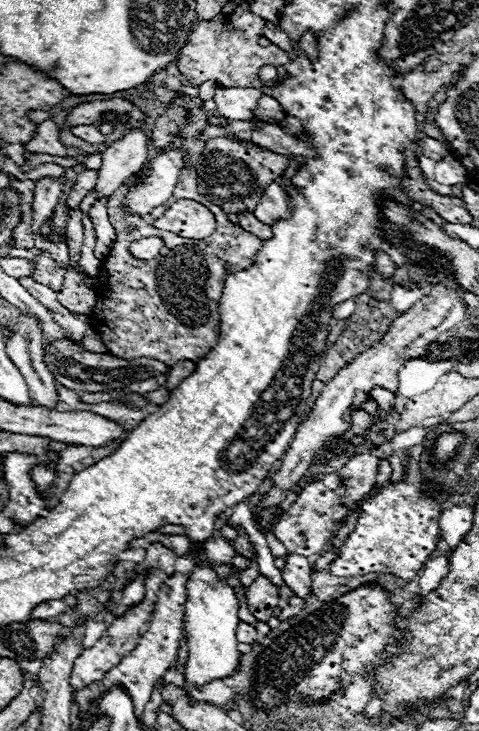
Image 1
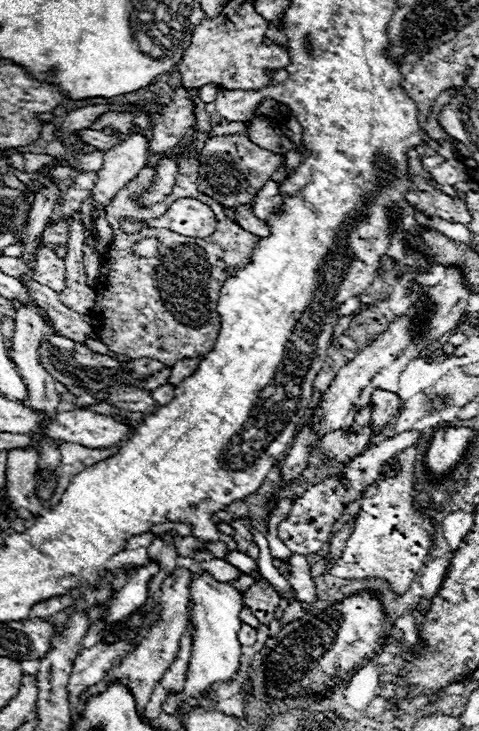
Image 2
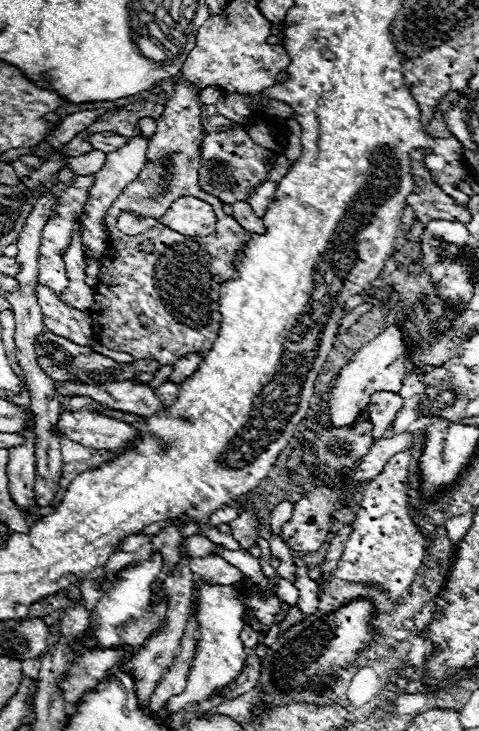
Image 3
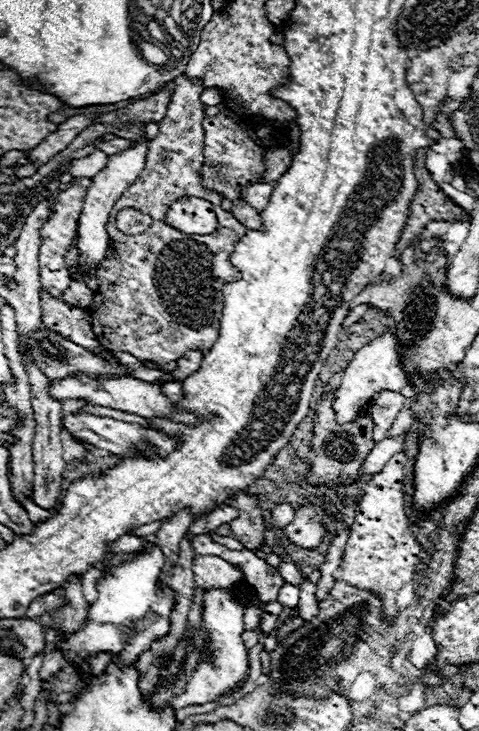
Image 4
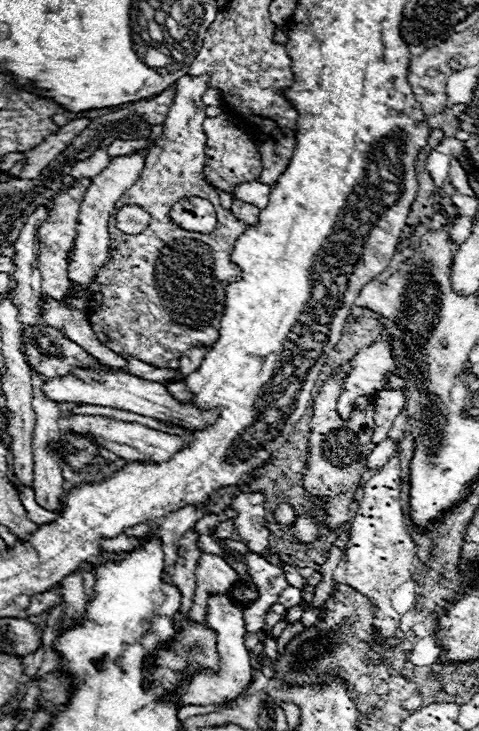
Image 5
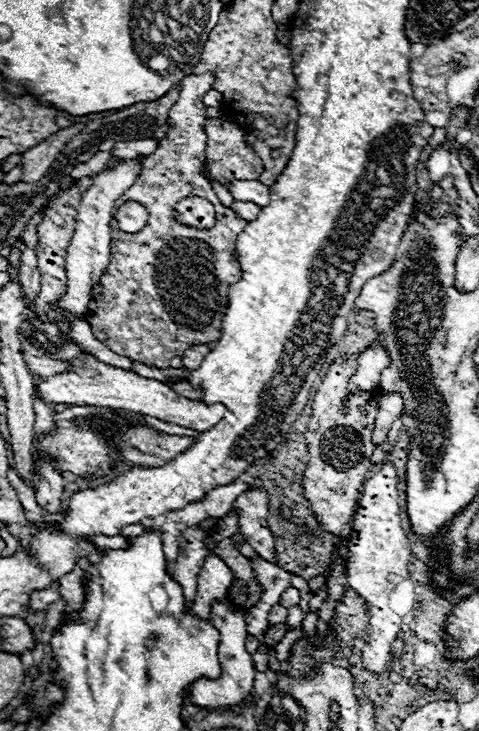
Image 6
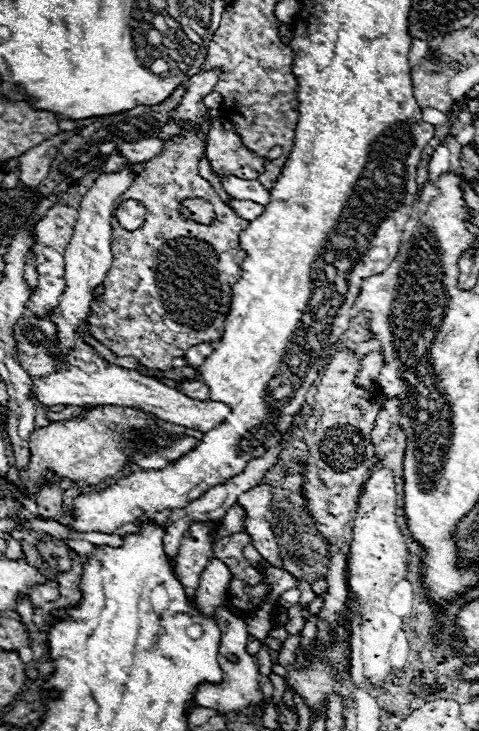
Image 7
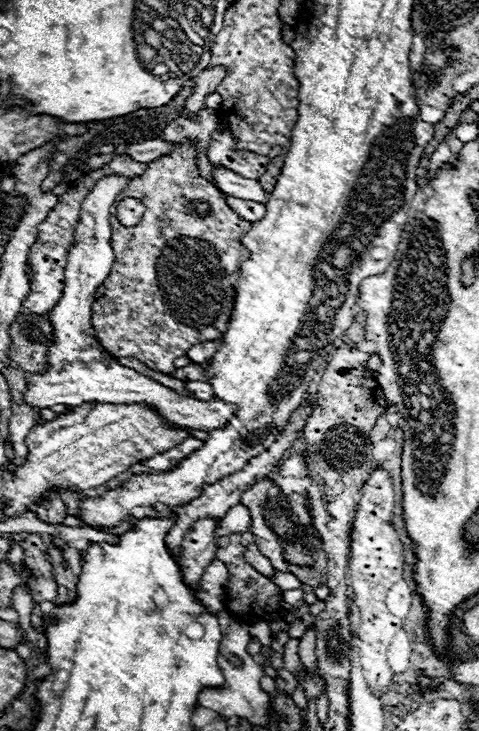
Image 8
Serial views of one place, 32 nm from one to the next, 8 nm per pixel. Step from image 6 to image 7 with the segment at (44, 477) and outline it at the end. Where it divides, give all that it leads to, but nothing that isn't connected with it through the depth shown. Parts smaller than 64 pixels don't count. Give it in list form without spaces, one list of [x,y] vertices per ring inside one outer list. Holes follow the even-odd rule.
[[[48,484],[44,490],[38,492],[36,498],[38,506],[46,512],[40,512],[44,520],[58,520],[64,516],[64,504],[62,504],[62,488],[60,484]]]

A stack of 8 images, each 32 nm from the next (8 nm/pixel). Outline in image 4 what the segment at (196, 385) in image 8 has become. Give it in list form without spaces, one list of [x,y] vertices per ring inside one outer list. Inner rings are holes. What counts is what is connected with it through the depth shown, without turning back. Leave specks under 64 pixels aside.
[[[164,382],[162,390],[170,400],[174,400],[174,402],[182,400],[182,384],[180,382]]]

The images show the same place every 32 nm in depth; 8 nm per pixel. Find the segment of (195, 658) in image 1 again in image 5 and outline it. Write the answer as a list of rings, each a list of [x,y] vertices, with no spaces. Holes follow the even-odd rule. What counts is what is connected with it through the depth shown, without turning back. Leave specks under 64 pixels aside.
[[[216,594],[208,600],[208,616],[206,616],[206,624],[210,628],[216,630],[218,640],[216,640],[216,652],[218,652],[218,664],[220,664],[220,672],[216,676],[202,672],[198,676],[194,676],[188,686],[186,686],[186,694],[180,696],[180,706],[186,704],[196,704],[196,706],[206,706],[206,704],[226,704],[226,702],[234,702],[236,698],[244,696],[246,688],[250,686],[252,680],[252,662],[250,662],[250,652],[244,646],[244,634],[246,634],[246,624],[242,618],[242,608],[238,604],[234,604],[226,594]]]

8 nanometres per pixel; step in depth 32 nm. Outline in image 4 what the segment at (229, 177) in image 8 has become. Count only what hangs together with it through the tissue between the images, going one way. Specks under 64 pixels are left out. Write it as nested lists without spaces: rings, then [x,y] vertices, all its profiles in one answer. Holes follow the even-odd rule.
[[[256,182],[256,184],[250,184],[242,190],[242,200],[252,204],[258,212],[262,212],[270,200],[270,194],[272,194],[274,186],[272,184],[264,184],[264,182]]]

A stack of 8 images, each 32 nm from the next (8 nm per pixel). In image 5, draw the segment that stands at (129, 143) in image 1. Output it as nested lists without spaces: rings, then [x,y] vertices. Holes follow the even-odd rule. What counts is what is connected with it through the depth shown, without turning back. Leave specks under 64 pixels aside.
[[[136,152],[132,156],[112,158],[108,168],[92,178],[92,186],[86,190],[84,200],[80,204],[76,238],[74,238],[74,244],[70,250],[70,260],[68,260],[70,284],[82,286],[84,290],[88,290],[90,284],[98,276],[98,270],[108,262],[108,256],[110,256],[110,232],[108,232],[110,212],[114,210],[114,202],[136,182],[142,168],[144,168],[144,152]]]

